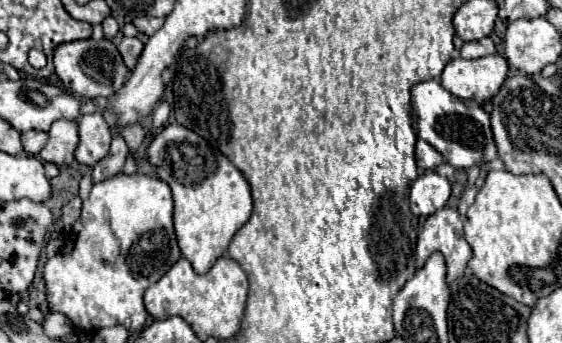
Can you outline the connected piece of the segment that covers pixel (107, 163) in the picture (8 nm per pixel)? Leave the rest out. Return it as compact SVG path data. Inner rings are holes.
M114 136L114 138L112 138L110 152L108 152L102 160L98 160L96 166L94 166L94 170L92 170L94 182L102 182L102 180L118 174L118 172L124 168L126 154L128 154L126 142L124 142L120 136Z

